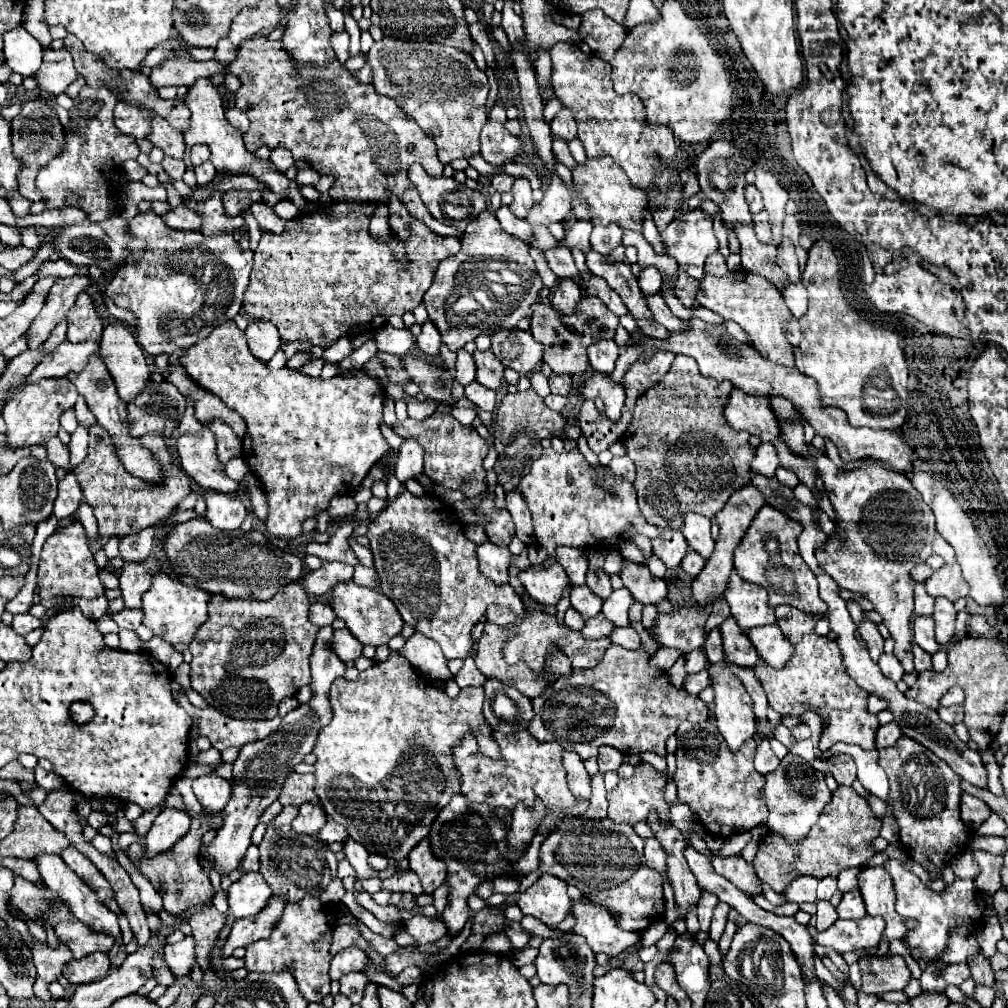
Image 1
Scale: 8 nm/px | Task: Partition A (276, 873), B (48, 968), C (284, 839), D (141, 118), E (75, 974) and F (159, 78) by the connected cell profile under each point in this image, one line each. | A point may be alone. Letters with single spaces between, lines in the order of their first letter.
A C
B
D
E
F

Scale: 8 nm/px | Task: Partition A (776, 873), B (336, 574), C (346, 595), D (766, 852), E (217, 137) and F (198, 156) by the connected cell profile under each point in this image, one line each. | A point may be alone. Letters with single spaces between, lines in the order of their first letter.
A D
B
C
E
F

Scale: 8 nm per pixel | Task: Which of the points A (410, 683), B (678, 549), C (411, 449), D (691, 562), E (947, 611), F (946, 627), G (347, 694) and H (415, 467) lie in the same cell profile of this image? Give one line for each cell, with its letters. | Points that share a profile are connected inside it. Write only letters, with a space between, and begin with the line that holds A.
A G
B
C H
D
E F

